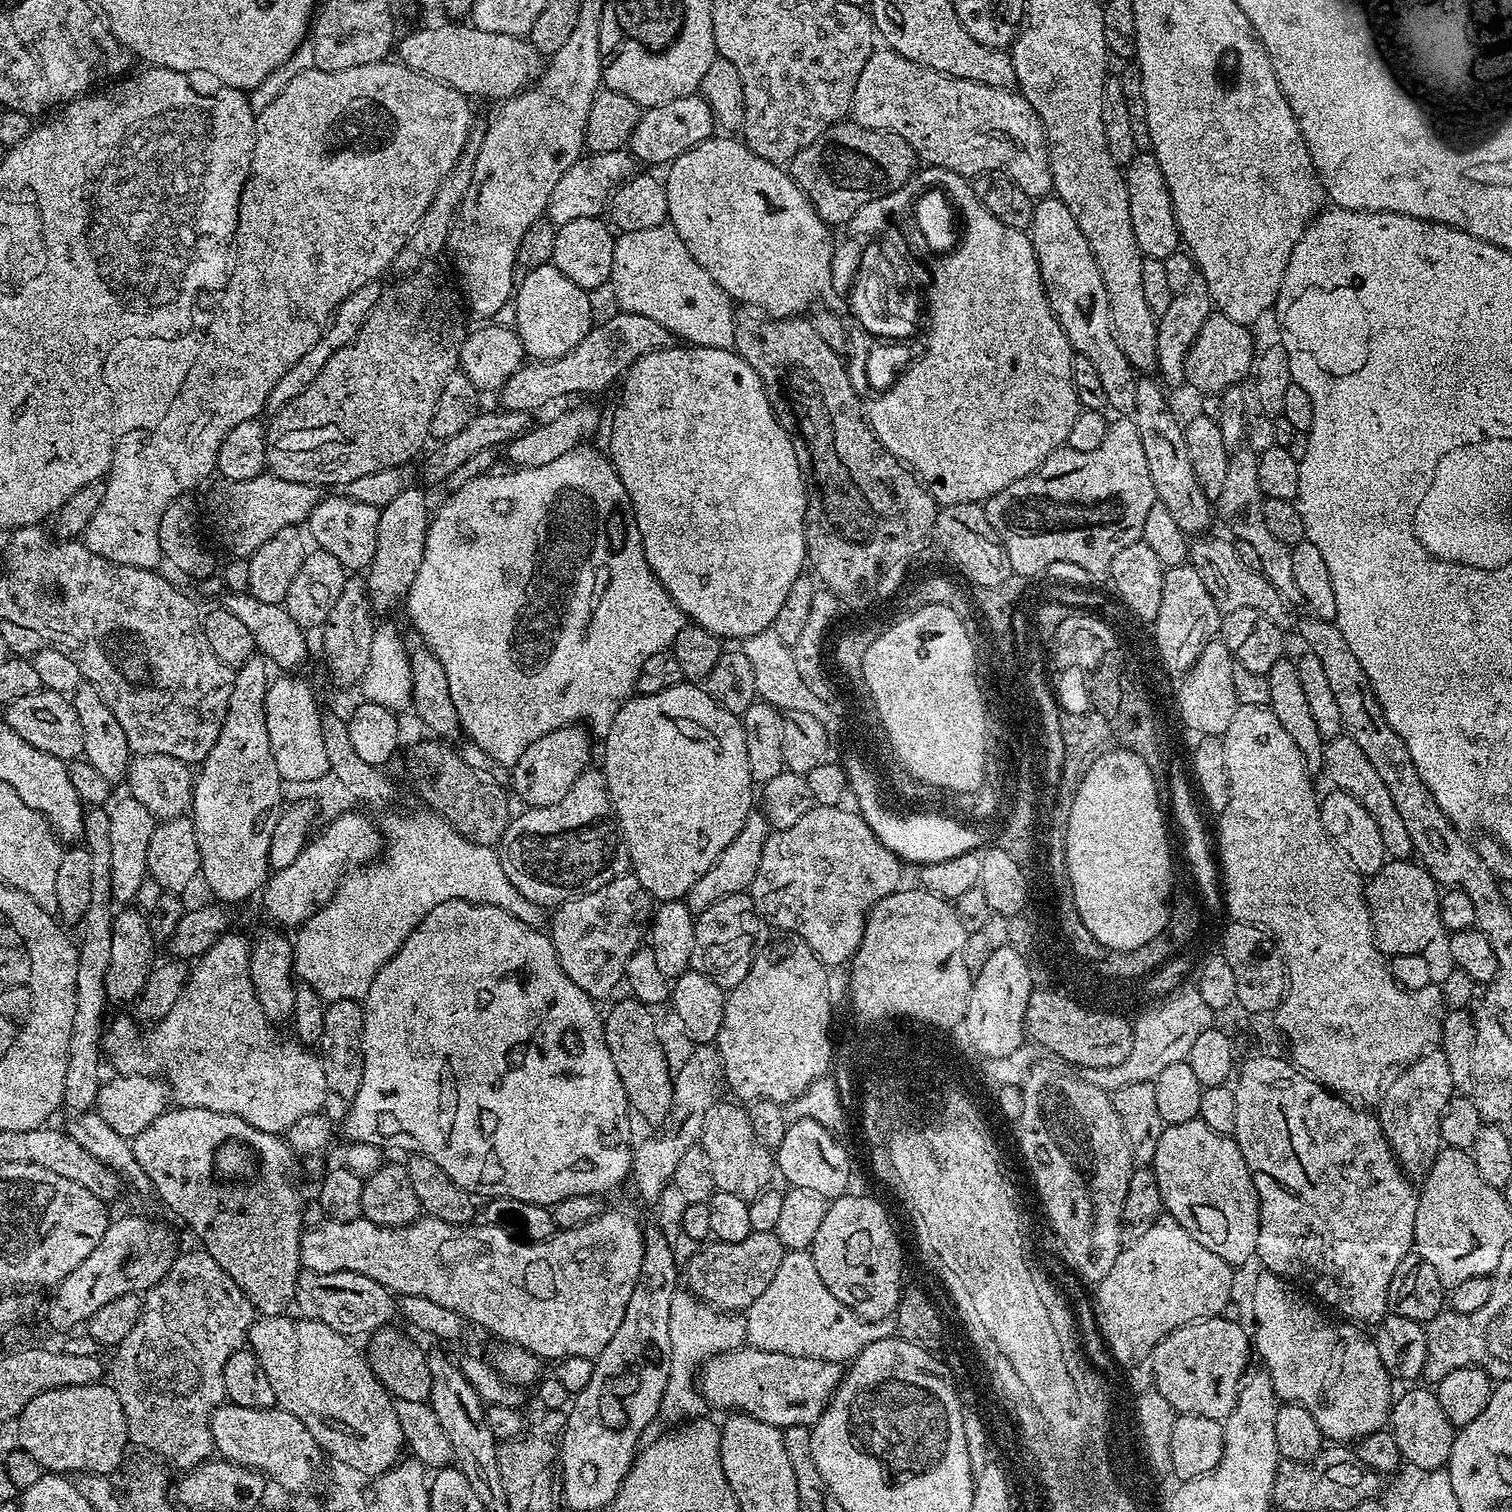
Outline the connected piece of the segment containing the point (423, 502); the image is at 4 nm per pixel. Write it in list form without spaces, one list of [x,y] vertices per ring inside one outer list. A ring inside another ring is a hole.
[[[416,486],[408,488],[402,494],[398,494],[394,502],[380,509],[376,553],[371,566],[366,570],[368,603],[377,613],[388,612],[399,604],[401,607],[410,586],[414,586],[418,566],[422,566],[430,523],[430,508],[428,512],[428,500],[418,488]]]

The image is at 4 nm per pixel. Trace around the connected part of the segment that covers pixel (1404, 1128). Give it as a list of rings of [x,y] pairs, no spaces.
[[[1442,1050],[1425,1052],[1411,1064],[1401,1067],[1387,1081],[1379,1101],[1380,1128],[1388,1140],[1389,1148],[1396,1155],[1396,1160],[1409,1177],[1423,1178],[1428,1175],[1430,1166],[1442,1147],[1440,1119],[1453,1095],[1450,1062],[1446,1062],[1446,1054]]]

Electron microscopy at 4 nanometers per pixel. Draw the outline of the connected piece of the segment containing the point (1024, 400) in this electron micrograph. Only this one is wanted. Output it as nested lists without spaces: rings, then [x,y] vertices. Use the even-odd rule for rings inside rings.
[[[924,166],[919,169],[918,176],[924,179],[925,189],[939,189],[944,192],[952,204],[958,209],[962,221],[962,231],[958,243],[947,254],[941,255],[940,260],[932,268],[932,285],[928,288],[928,345],[920,356],[920,361],[913,363],[891,387],[879,394],[873,395],[872,401],[867,401],[866,415],[872,425],[874,434],[882,442],[882,446],[895,460],[907,466],[922,481],[937,505],[974,504],[988,500],[998,490],[1006,490],[1010,482],[1018,482],[1018,478],[1026,478],[1054,449],[1061,447],[1070,434],[1070,426],[1074,426],[1074,418],[1082,411],[1078,398],[1074,394],[1072,381],[1072,343],[1066,338],[1058,318],[1052,312],[1050,302],[1044,293],[1044,283],[1040,277],[1038,258],[1034,254],[1032,237],[1023,228],[1006,226],[983,205],[981,195],[976,192],[973,181],[966,176],[959,176],[954,170]]]

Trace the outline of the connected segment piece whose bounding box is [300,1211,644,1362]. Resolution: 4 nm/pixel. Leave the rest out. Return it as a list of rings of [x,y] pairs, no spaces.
[[[603,1212],[582,1226],[565,1228],[548,1240],[535,1242],[518,1240],[499,1226],[483,1222],[451,1224],[427,1214],[400,1228],[378,1226],[363,1218],[350,1222],[325,1219],[324,1224],[309,1227],[301,1235],[300,1262],[309,1272],[353,1272],[378,1282],[393,1294],[430,1298],[430,1302],[454,1310],[465,1321],[473,1320],[503,1341],[530,1350],[544,1362],[559,1362],[566,1356],[595,1358],[606,1350],[622,1322],[622,1314],[626,1314],[626,1302],[630,1302],[634,1282],[638,1282],[644,1249],[642,1228],[626,1213]]]

